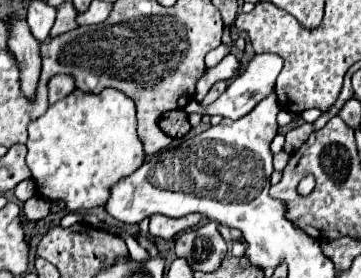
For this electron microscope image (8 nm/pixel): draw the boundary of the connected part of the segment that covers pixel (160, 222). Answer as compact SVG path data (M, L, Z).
M190 213L190 215L178 217L178 219L172 219L166 215L152 215L150 217L150 235L158 237L158 239L172 239L180 231L196 227L200 223L200 219L202 219L202 215L198 215L198 213Z

